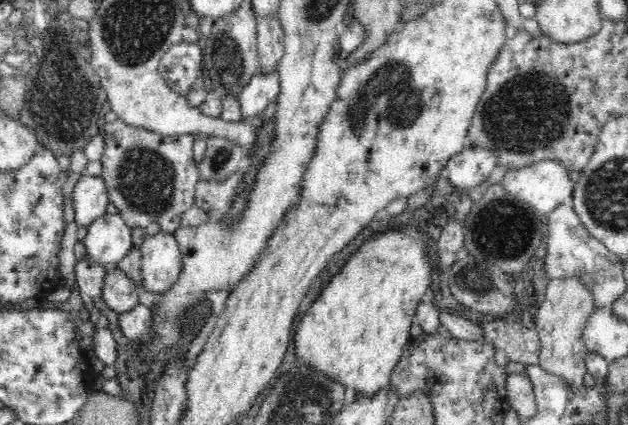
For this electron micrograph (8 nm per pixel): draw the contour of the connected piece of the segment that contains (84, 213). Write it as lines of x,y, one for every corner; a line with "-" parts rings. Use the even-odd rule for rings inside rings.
85,172
74,186
72,199
75,207
75,222
78,227
89,227
106,214
110,204
107,185
101,176

